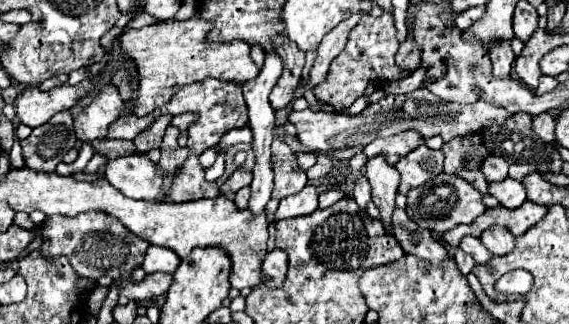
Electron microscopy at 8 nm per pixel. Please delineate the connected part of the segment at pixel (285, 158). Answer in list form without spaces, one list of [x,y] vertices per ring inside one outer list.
[[[273,140],[271,152],[275,156],[273,172],[275,172],[275,188],[273,188],[273,198],[283,200],[291,194],[301,192],[307,184],[307,176],[303,170],[295,168],[295,154],[293,150],[283,142],[283,140]]]

